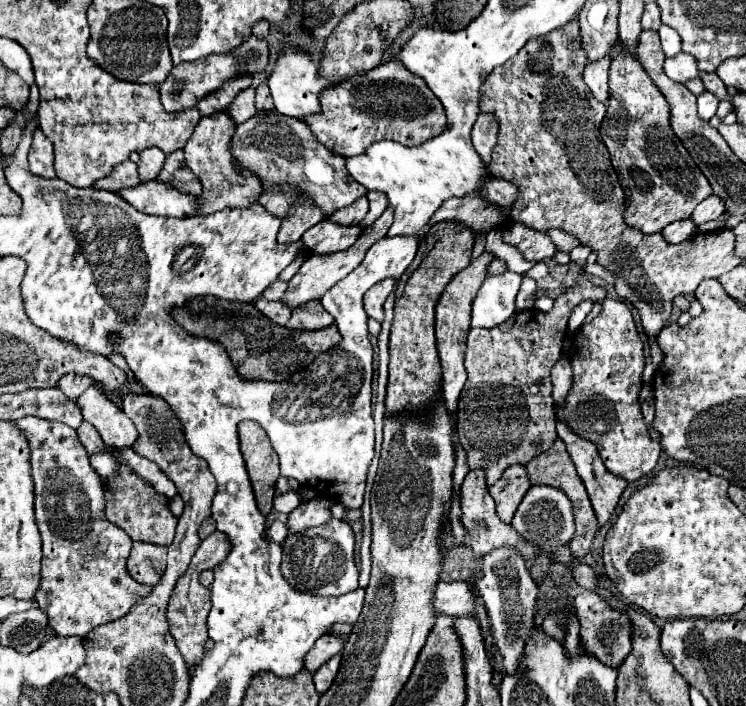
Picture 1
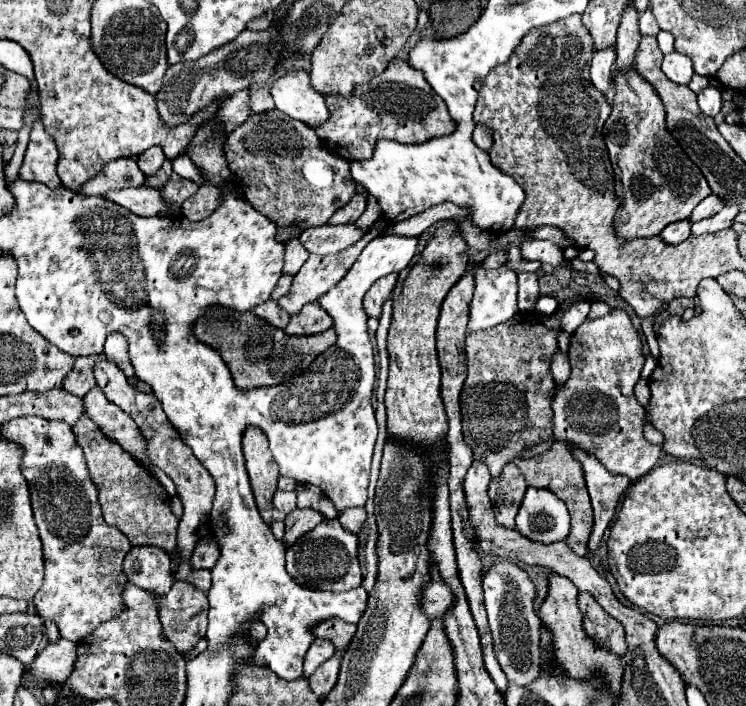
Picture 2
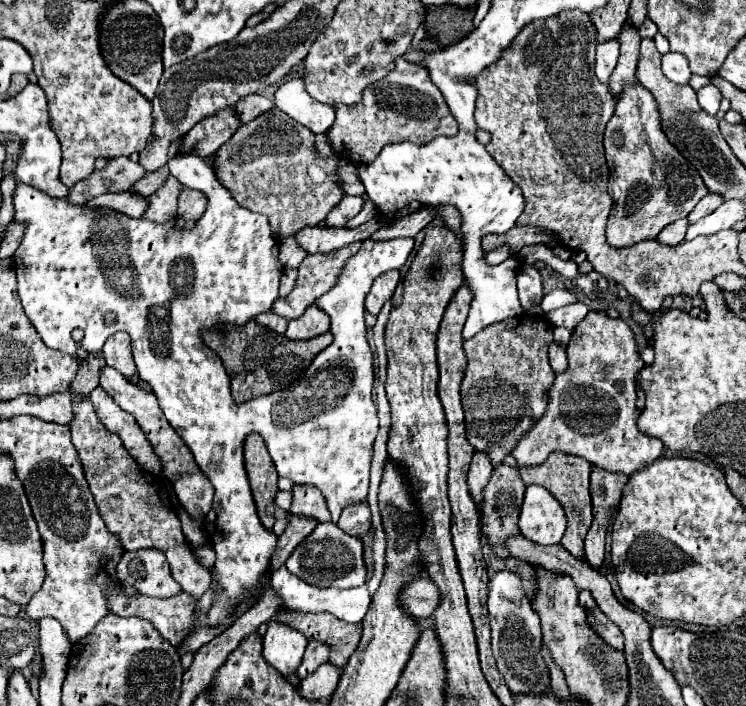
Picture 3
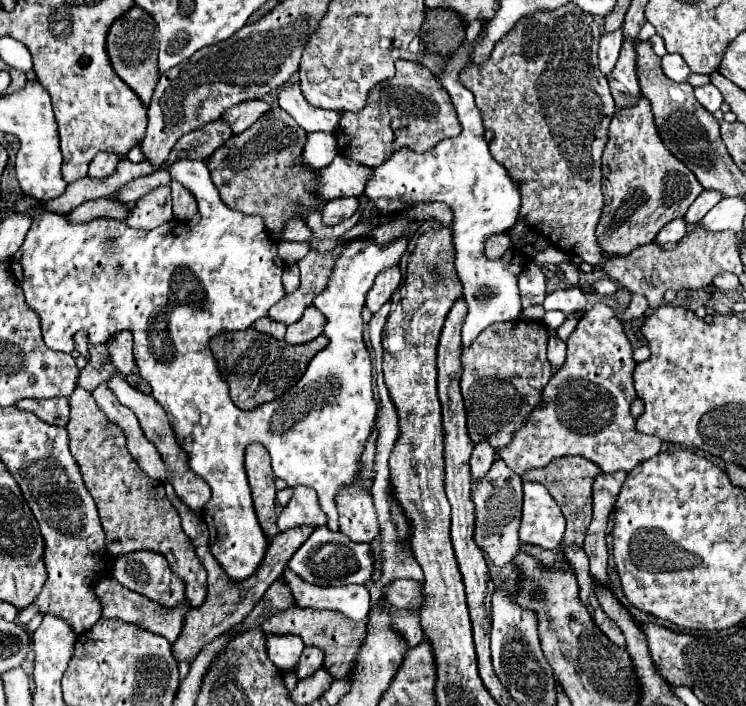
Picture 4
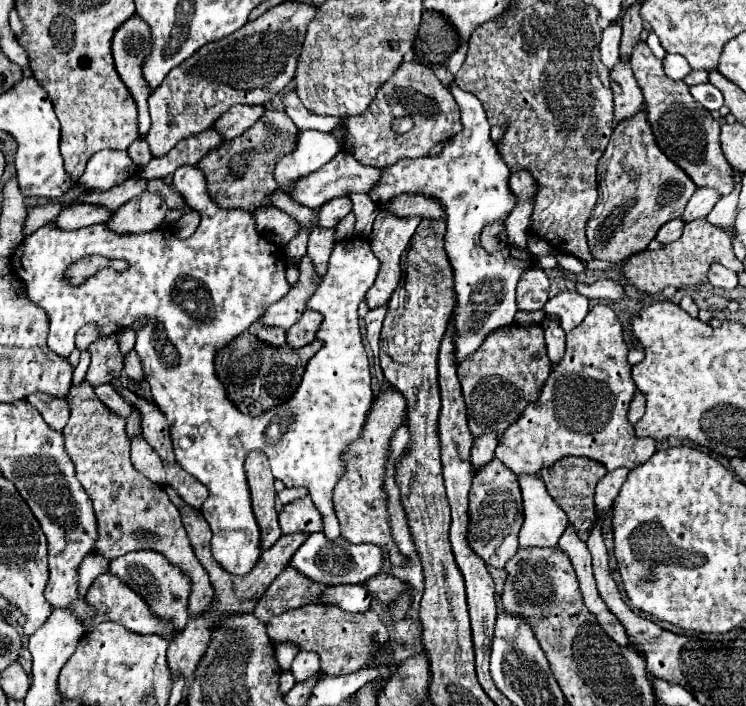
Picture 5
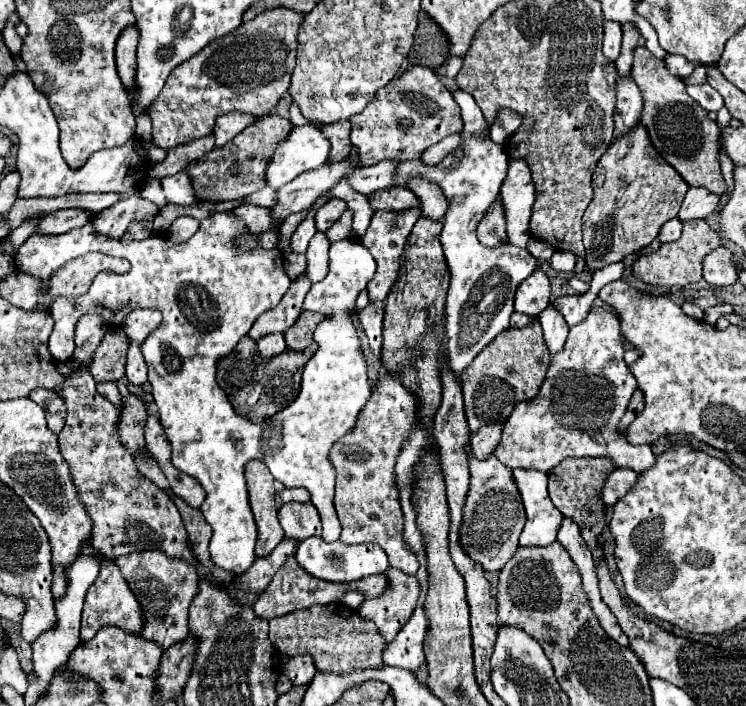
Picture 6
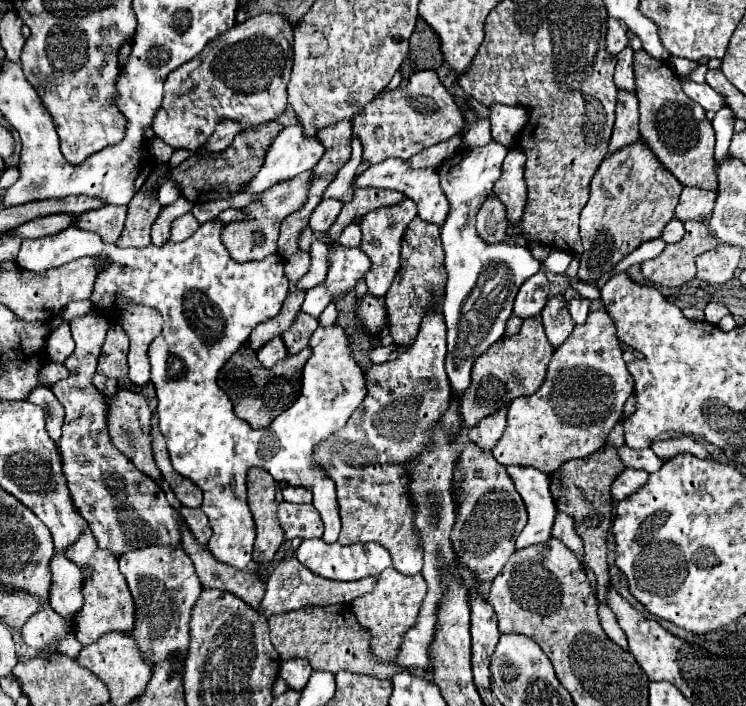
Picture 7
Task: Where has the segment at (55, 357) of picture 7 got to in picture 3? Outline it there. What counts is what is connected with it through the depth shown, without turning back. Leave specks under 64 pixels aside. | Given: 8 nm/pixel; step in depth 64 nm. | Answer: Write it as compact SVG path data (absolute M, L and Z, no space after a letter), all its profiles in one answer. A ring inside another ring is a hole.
M178 154L168 162L168 170L184 186L202 190L206 194L208 212L204 212L204 216L196 224L188 224L180 218L174 218L168 224L152 224L148 220L124 216L122 212L110 212L108 208L68 204L66 196L54 198L46 192L36 192L36 188L32 188L30 184L18 184L14 190L14 222L26 226L22 242L12 256L18 274L18 296L26 316L30 318L44 344L70 356L78 354L78 346L88 354L98 354L102 352L102 346L110 334L130 334L138 376L152 386L152 392L156 394L164 416L168 418L172 428L178 430L184 444L188 444L188 448L194 452L196 464L210 478L216 490L212 510L208 512L208 536L210 544L216 550L216 564L212 568L214 602L208 610L206 624L216 628L224 624L224 620L236 616L236 610L244 600L260 598L266 590L276 592L278 596L282 596L282 608L268 620L270 636L266 636L262 656L282 676L290 676L298 672L300 660L308 646L308 638L300 630L280 624L278 616L284 612L330 612L344 622L362 622L370 606L370 594L366 586L354 590L308 586L300 578L292 576L284 566L274 570L270 568L278 538L272 534L272 530L266 530L258 518L244 465L244 438L250 432L260 432L276 464L278 476L286 476L294 484L312 484L320 488L332 512L332 522L338 522L346 504L366 502L372 444L378 432L378 416L372 402L374 360L366 340L364 298L370 292L372 282L380 274L400 270L406 264L414 248L414 238L392 238L384 242L372 238L364 240L358 254L354 254L346 262L338 284L322 296L320 304L320 308L330 316L330 332L334 334L334 342L326 350L322 350L306 369L302 378L302 390L288 386L280 392L270 392L268 396L258 396L256 400L238 404L232 400L230 380L224 372L224 366L220 364L220 358L216 358L216 354L202 344L200 332L202 328L210 328L216 322L232 322L238 326L246 324L250 318L266 312L274 304L282 276L282 264L278 258L280 246L272 236L268 218L240 208L240 204L232 200L232 194L220 184L220 180L216 180L214 170L206 160L200 160L200 156ZM74 328L80 328L84 332L84 338L80 342L72 340Z

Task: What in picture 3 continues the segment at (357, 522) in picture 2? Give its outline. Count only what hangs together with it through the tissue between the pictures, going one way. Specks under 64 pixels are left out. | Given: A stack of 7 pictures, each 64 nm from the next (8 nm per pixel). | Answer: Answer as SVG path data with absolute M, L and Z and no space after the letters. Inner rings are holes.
M356 504L356 506L348 506L342 510L342 516L338 520L338 526L350 534L350 536L356 536L356 538L362 538L368 528L370 528L370 510L368 510L368 504Z

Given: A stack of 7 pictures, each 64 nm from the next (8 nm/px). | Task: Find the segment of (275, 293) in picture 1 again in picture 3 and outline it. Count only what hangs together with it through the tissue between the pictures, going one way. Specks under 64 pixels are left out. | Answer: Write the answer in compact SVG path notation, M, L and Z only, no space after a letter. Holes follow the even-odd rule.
M284 270L284 274L282 274L282 280L280 280L280 290L278 290L278 294L280 296L288 296L290 294L290 290L294 288L294 282L296 282L296 270Z

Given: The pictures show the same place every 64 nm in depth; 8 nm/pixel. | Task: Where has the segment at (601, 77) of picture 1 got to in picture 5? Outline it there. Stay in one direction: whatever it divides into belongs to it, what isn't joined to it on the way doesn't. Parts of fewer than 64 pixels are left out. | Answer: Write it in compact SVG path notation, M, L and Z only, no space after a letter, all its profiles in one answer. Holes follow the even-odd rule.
M618 22L610 24L610 26L602 32L602 42L600 42L600 60L602 60L602 64L608 66L610 70L612 70L614 64L620 60L620 54L618 54L620 36L622 36L622 26L620 26Z

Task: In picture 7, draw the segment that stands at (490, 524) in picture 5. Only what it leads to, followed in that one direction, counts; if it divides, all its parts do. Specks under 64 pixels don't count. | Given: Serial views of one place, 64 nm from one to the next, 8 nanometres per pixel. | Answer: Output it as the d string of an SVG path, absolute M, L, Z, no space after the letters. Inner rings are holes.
M468 442L456 462L454 468L454 492L456 492L456 524L452 528L452 550L456 558L460 558L480 582L492 580L508 562L508 558L516 552L516 538L526 526L526 508L520 494L514 490L514 484L502 464L496 462L492 452L482 452L476 444Z

